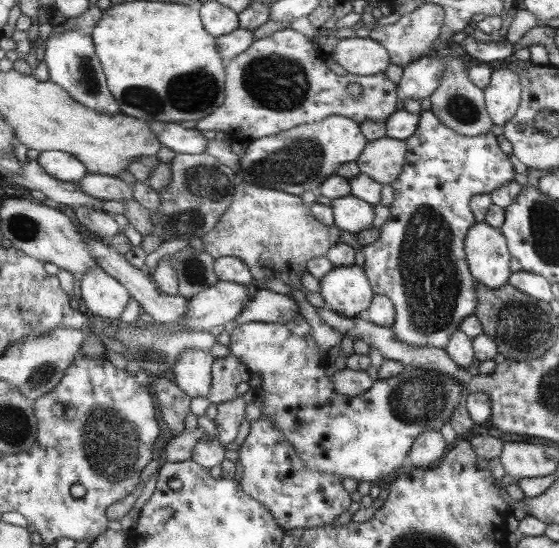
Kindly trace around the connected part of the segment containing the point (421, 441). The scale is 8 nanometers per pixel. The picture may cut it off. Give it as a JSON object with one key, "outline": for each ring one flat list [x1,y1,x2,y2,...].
{"outline":[[439,430,424,431,423,434,416,436,415,442,411,444,408,458,411,464,418,468,435,466,442,458,446,444]]}

